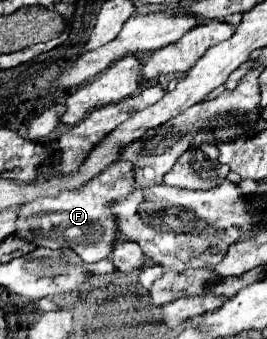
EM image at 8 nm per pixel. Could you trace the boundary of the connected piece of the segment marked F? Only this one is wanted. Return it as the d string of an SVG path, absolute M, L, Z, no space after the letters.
M129 162L115 164L115 168L109 168L107 172L93 178L83 190L79 192L61 192L59 196L39 198L29 204L19 206L19 232L17 236L27 238L35 244L49 244L51 248L73 248L83 262L99 262L103 260L111 250L113 244L119 240L119 228L117 228L117 216L109 210L111 204L117 200L129 196L135 190L135 168Z

